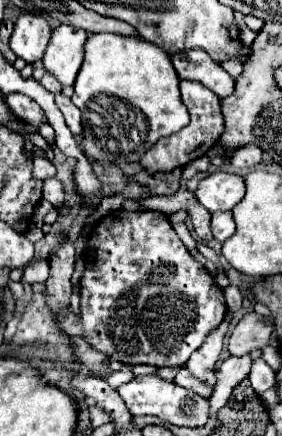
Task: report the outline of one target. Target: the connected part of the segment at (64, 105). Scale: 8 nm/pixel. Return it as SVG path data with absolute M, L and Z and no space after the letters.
M56 94L56 106L58 106L60 112L64 114L66 126L72 130L72 134L74 134L74 136L80 136L80 134L82 134L82 122L80 122L82 114L80 114L80 110L78 110L78 108L72 104L72 100L66 98L64 94Z

